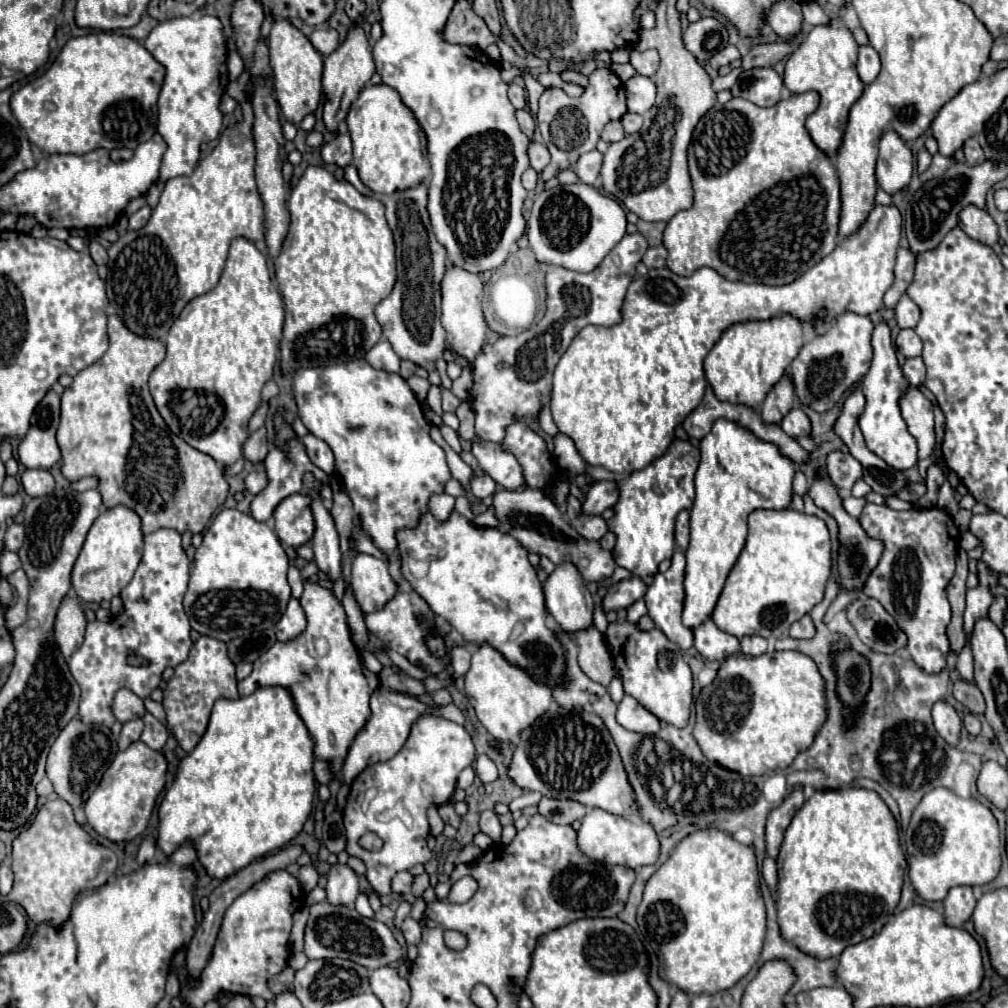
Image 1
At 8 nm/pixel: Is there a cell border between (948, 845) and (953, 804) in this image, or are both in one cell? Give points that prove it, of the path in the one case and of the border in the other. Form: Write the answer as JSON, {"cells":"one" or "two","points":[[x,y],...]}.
{"cells":"one","points":[[958,825]]}

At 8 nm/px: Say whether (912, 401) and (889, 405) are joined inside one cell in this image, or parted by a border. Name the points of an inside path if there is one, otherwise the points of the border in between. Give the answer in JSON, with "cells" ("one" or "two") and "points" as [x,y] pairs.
{"cells":"two","points":[[910,386],[905,395],[903,395],[900,408],[903,419],[905,419],[905,423],[908,425],[909,433],[916,439],[918,460]]}

